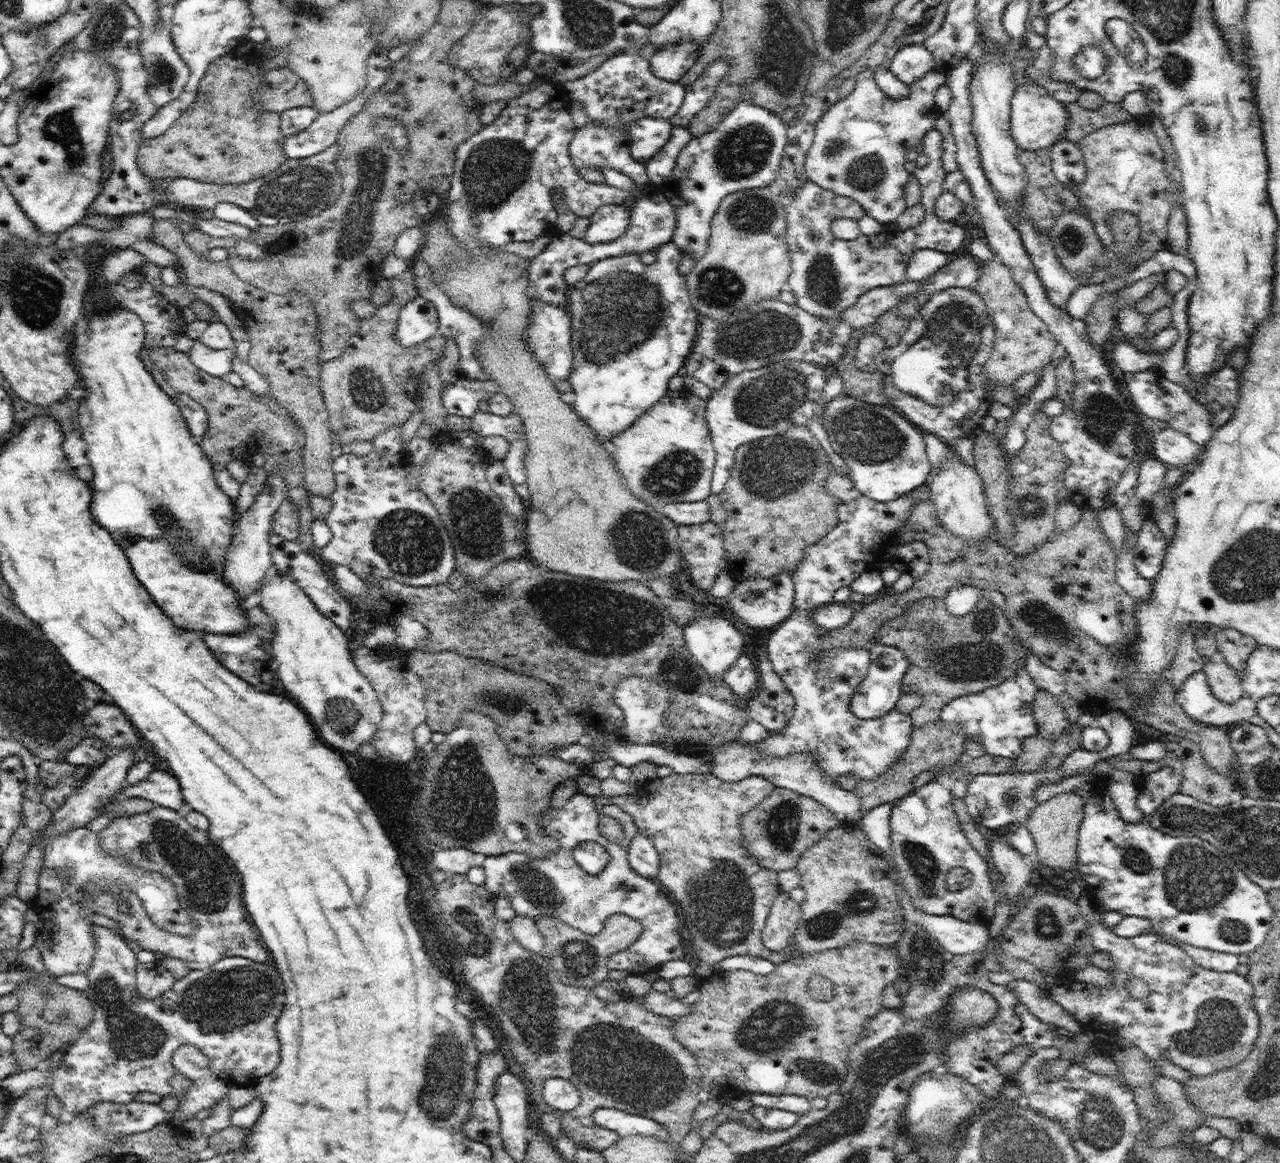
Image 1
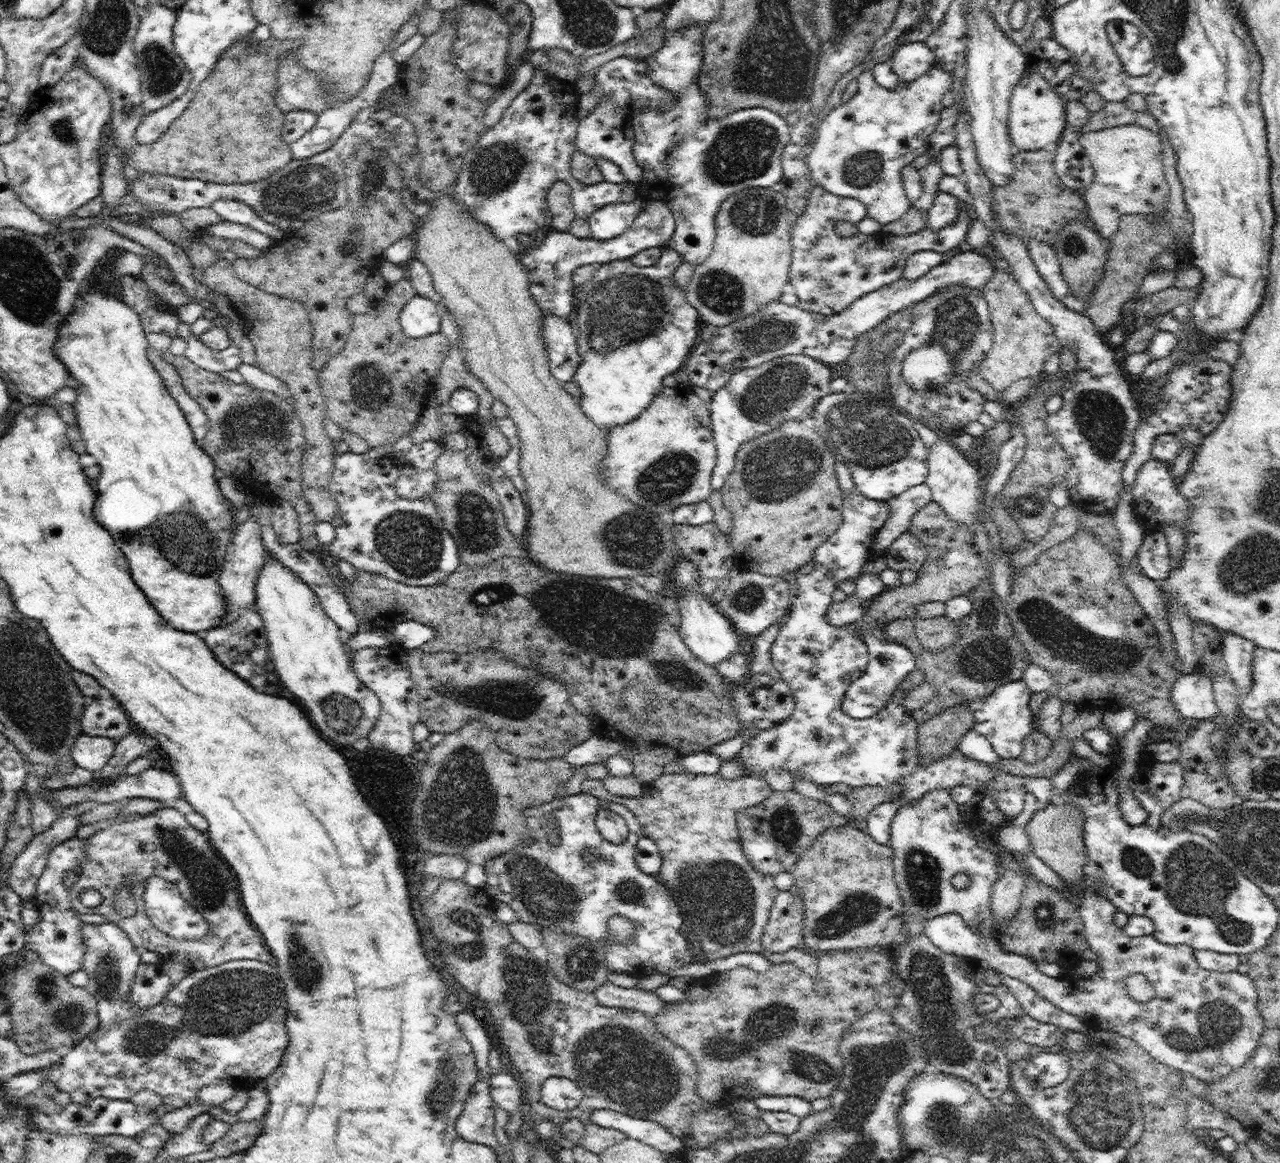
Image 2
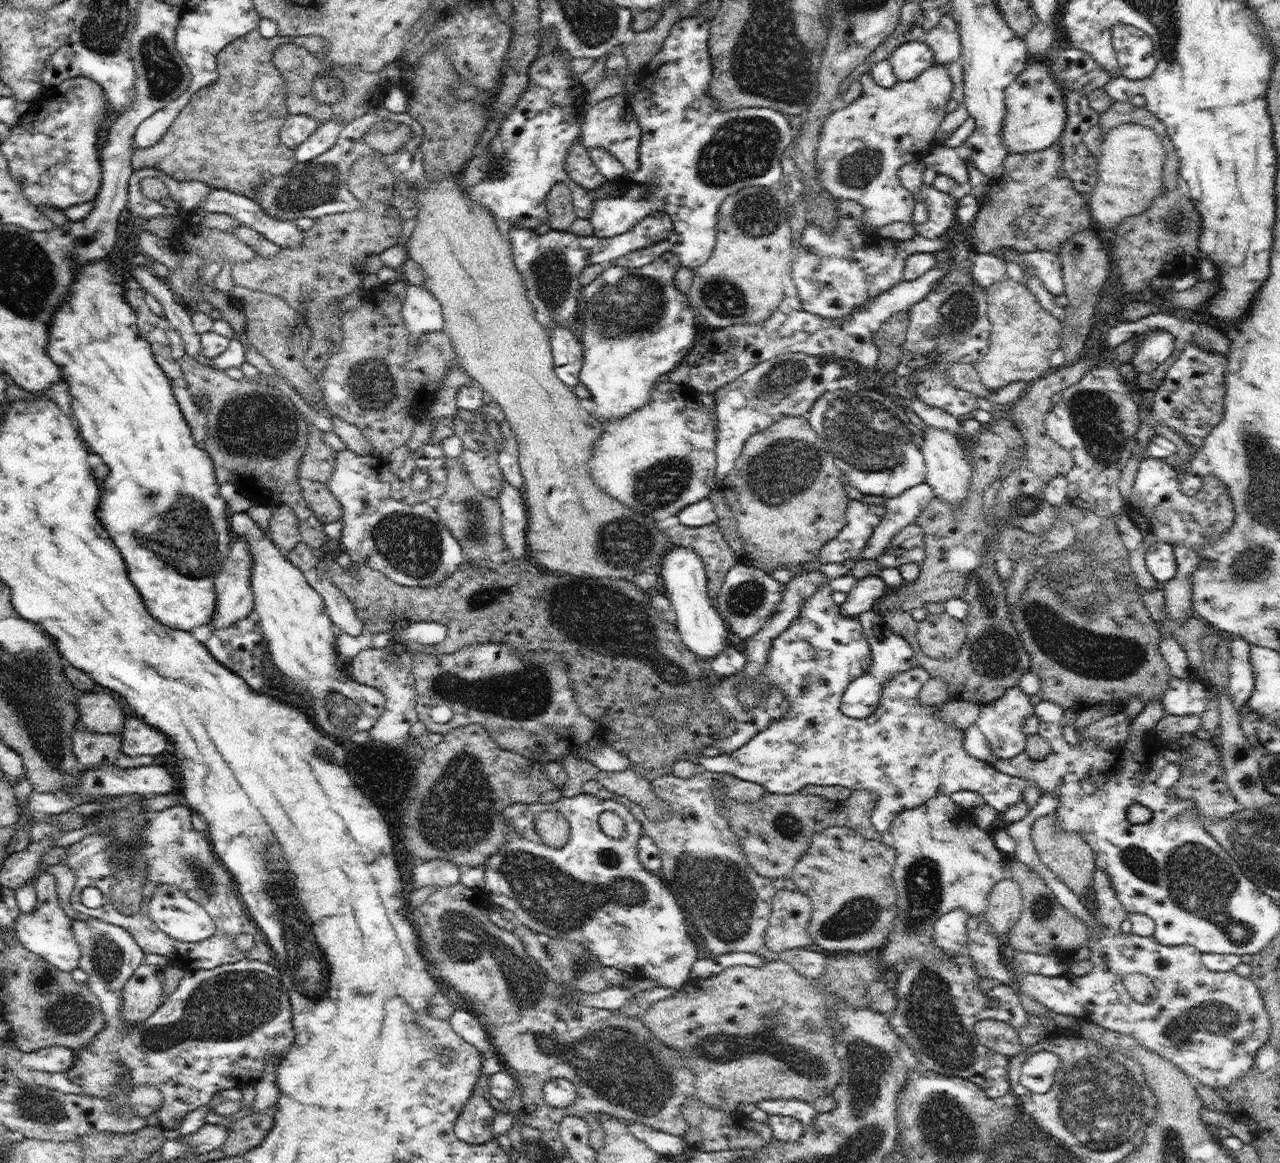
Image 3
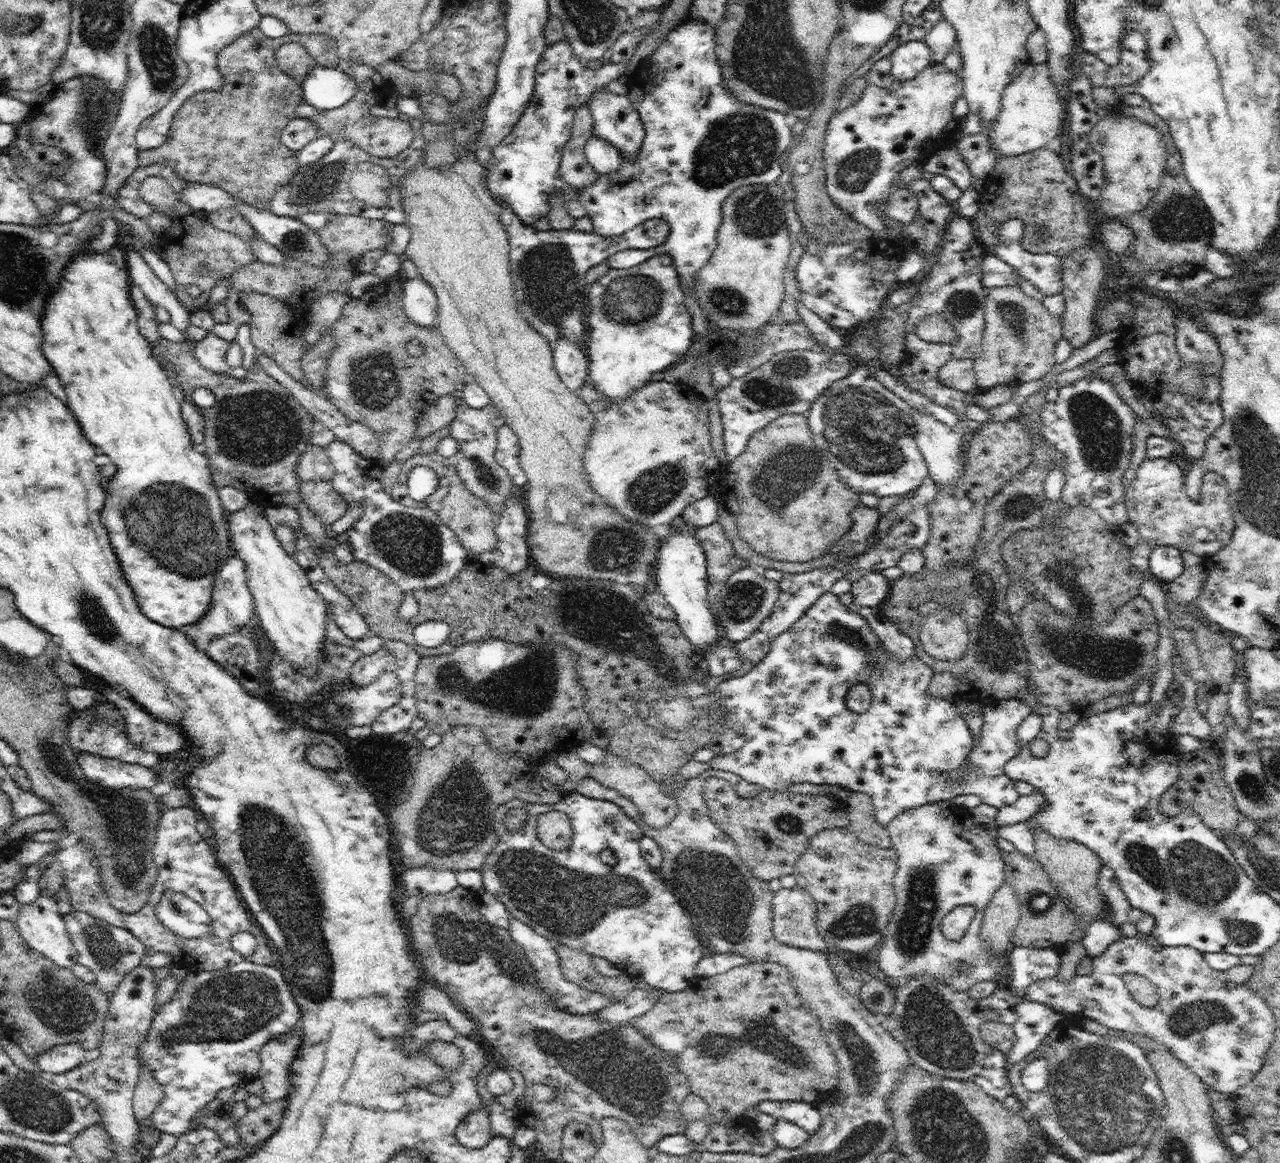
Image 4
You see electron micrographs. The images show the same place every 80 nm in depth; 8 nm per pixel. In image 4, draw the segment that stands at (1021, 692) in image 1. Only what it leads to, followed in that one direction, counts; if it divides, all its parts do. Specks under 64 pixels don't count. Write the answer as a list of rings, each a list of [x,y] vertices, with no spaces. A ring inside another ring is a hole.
[[[1019,698],[998,699],[998,704],[992,708],[986,707],[981,710],[984,717],[984,724],[981,728],[980,741],[978,748],[970,752],[970,759],[967,770],[983,774],[983,776],[1000,777],[1003,775],[1004,767],[1009,760],[1012,760],[1020,752],[1019,738],[1017,728],[1020,723],[1030,713],[1033,708],[1030,708],[1023,700]]]

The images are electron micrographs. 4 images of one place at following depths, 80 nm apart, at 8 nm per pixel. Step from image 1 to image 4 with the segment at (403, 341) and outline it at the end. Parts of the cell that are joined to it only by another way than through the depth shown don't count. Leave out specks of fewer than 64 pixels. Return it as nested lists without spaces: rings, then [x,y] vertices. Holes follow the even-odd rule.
[[[421,277],[407,279],[403,287],[403,310],[415,325],[437,326],[438,300],[434,289]]]

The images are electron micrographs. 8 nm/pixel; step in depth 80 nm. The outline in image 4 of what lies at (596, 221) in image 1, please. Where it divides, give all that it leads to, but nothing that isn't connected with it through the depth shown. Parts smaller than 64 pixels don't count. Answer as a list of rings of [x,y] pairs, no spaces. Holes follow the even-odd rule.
[[[702,19],[691,22],[685,20],[680,25],[676,26],[675,30],[670,31],[666,35],[666,38],[662,40],[662,44],[658,45],[656,52],[652,54],[652,58],[650,58],[647,63],[640,66],[638,70],[630,73],[628,77],[629,98],[633,107],[637,110],[640,120],[643,122],[643,127],[645,128],[645,137],[642,146],[640,147],[634,162],[628,162],[628,158],[621,156],[622,164],[620,164],[618,170],[614,170],[614,172],[610,172],[610,174],[600,174],[594,184],[579,189],[579,201],[587,210],[587,216],[592,219],[593,231],[603,237],[621,235],[623,232],[626,232],[651,218],[663,218],[668,223],[670,232],[668,233],[667,239],[660,246],[646,249],[643,252],[624,249],[618,253],[612,254],[606,261],[612,268],[627,269],[647,261],[650,257],[667,254],[672,257],[673,265],[675,266],[676,272],[679,274],[679,281],[681,280],[681,282],[687,284],[688,288],[690,288],[690,292],[692,292],[694,296],[694,284],[695,280],[697,280],[697,272],[708,262],[708,258],[712,256],[712,252],[714,252],[717,247],[717,230],[722,224],[722,203],[734,189],[740,188],[740,186],[753,184],[767,185],[777,182],[778,177],[782,174],[781,160],[784,158],[783,155],[793,146],[793,141],[795,139],[792,136],[792,127],[788,126],[786,115],[784,113],[764,107],[757,107],[752,104],[744,104],[744,102],[736,100],[736,98],[730,94],[730,90],[726,90],[726,88],[722,86],[723,76],[722,72],[720,72],[720,64],[717,62],[715,31],[714,28],[710,27],[708,23]]]

